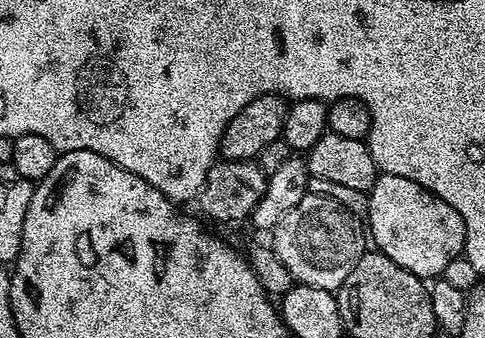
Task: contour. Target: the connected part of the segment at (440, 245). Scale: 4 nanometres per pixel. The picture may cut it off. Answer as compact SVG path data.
M377 174L376 183L367 192L366 222L372 230L375 246L390 261L402 265L425 281L443 276L450 261L461 258L464 249L464 222L446 201L430 193L422 185L397 175Z

